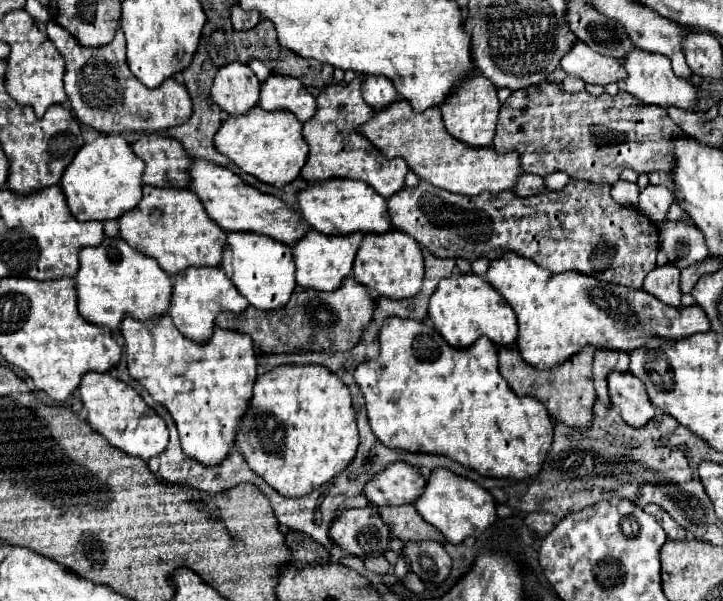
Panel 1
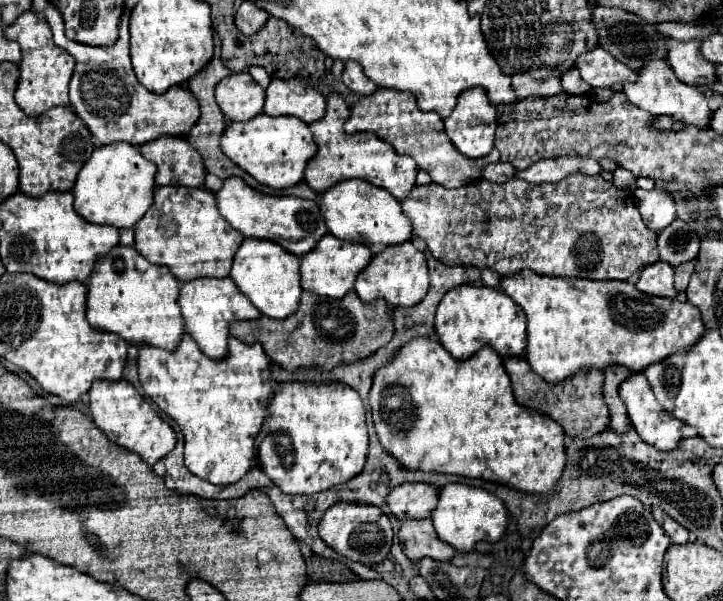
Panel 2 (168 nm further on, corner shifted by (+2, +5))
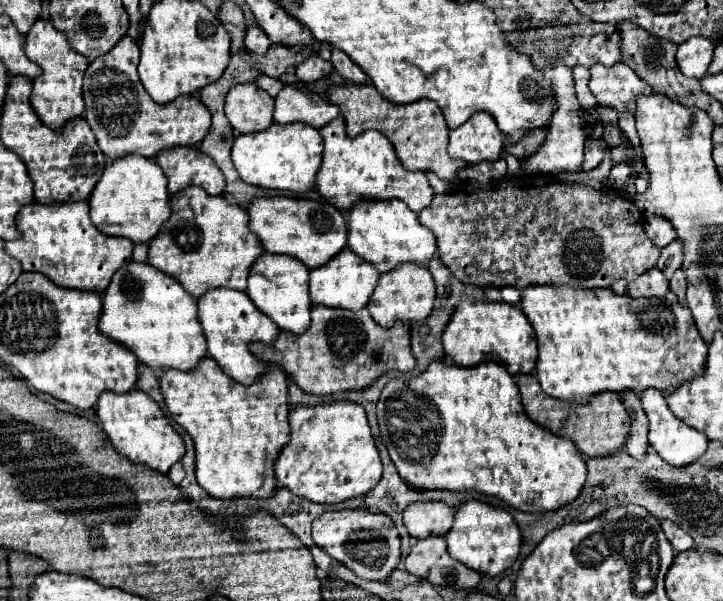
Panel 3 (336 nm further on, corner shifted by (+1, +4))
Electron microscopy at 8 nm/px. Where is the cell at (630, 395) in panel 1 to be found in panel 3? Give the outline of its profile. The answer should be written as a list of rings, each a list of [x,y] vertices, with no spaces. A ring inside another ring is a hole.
[[[647,388],[641,394],[641,406],[645,410],[645,416],[649,420],[649,444],[655,448],[655,452],[669,464],[673,466],[681,466],[681,464],[691,464],[693,460],[697,460],[697,456],[701,456],[701,452],[705,452],[707,448],[707,436],[691,426],[687,426],[683,420],[675,418],[671,414],[671,410],[667,408],[667,402],[663,398],[661,390],[655,388]]]

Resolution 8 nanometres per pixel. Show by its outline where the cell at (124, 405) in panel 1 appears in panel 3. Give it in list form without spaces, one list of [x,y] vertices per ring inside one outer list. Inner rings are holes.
[[[137,388],[125,394],[103,392],[97,402],[97,416],[115,450],[127,456],[131,462],[139,462],[167,474],[171,464],[175,464],[185,454],[185,444],[181,436],[169,424],[157,402]]]

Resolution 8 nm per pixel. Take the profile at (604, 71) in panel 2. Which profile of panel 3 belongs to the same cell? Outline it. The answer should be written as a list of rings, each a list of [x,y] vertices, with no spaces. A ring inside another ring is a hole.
[[[619,62],[613,66],[595,64],[591,66],[589,90],[599,104],[613,106],[617,112],[635,112],[635,98],[649,90],[649,84],[641,80],[627,64]]]

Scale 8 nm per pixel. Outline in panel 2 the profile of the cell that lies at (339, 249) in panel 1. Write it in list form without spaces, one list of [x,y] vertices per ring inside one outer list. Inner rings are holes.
[[[324,235],[322,241],[300,259],[300,273],[302,273],[302,289],[310,291],[318,297],[334,297],[334,299],[342,299],[348,291],[354,289],[354,281],[356,275],[360,275],[360,271],[364,267],[368,267],[372,259],[372,253],[368,251],[368,247],[360,245],[360,243],[346,243],[342,239],[336,239],[334,235]]]

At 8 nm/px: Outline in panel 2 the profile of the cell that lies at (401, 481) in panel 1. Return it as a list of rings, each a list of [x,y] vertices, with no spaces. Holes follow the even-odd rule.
[[[404,483],[388,495],[388,509],[398,519],[426,519],[436,509],[436,503],[436,489],[424,483]]]

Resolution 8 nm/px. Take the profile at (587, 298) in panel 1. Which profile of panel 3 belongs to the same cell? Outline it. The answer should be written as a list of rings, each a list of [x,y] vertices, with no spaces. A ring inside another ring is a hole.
[[[529,286],[521,290],[521,302],[519,308],[525,312],[529,318],[535,334],[537,334],[537,344],[539,344],[539,384],[547,396],[561,398],[561,400],[575,400],[575,402],[587,402],[589,396],[603,392],[603,390],[613,390],[621,392],[621,388],[633,388],[635,392],[643,392],[645,388],[657,388],[661,392],[669,392],[677,388],[683,380],[691,380],[693,376],[703,372],[705,358],[707,358],[707,342],[699,336],[699,330],[693,322],[691,310],[683,304],[671,304],[665,298],[631,298],[629,294],[615,294],[611,288],[593,288],[593,290],[583,290],[583,288],[569,288],[569,286]]]

